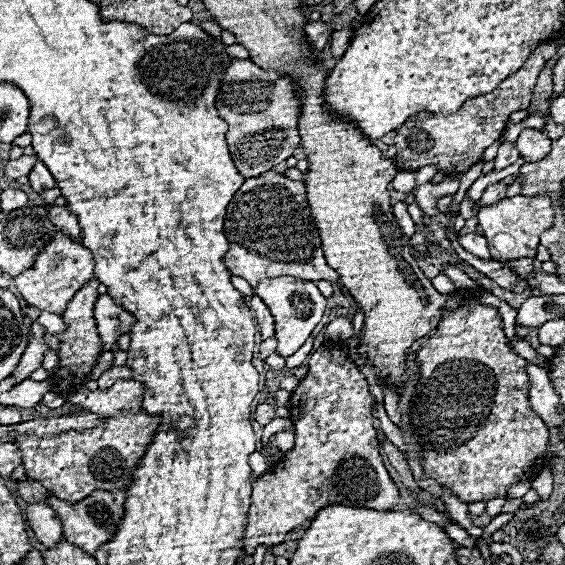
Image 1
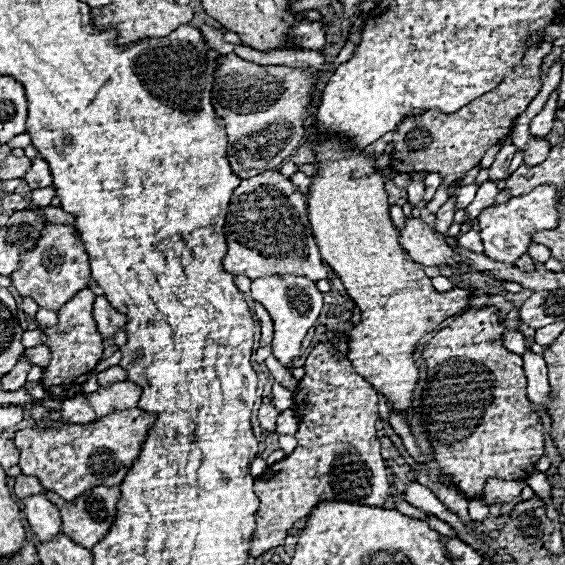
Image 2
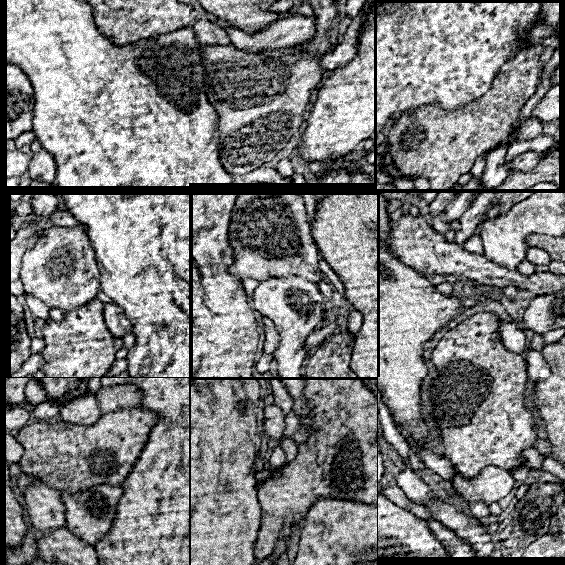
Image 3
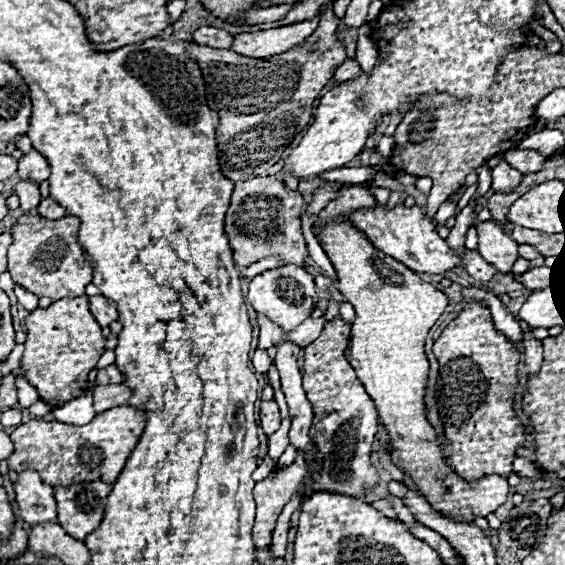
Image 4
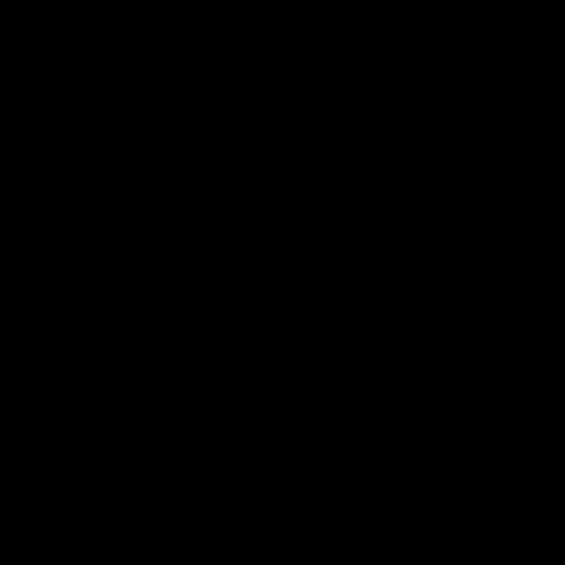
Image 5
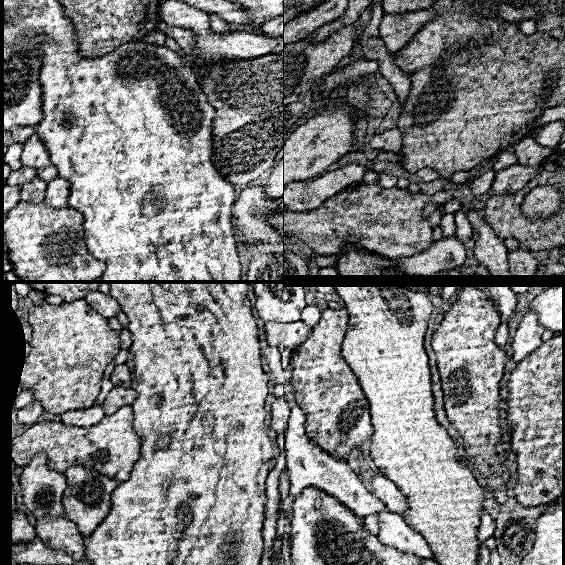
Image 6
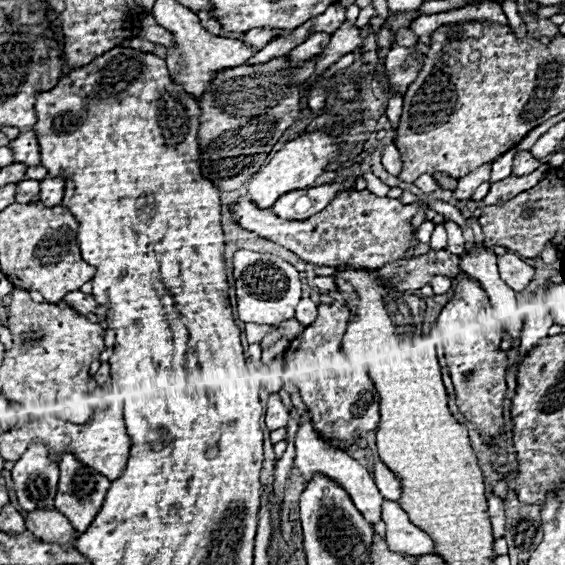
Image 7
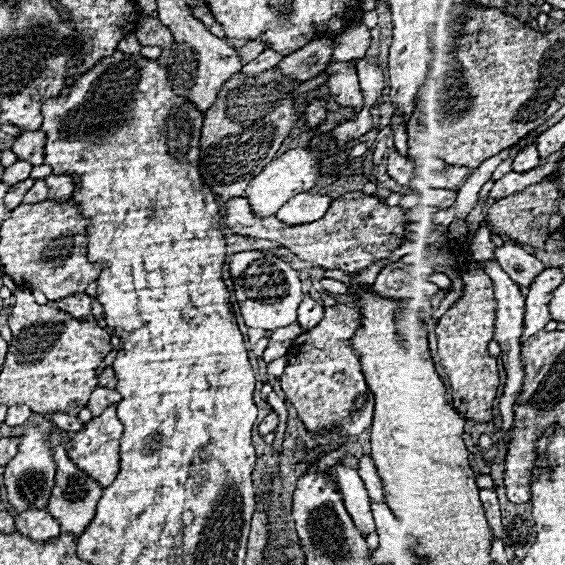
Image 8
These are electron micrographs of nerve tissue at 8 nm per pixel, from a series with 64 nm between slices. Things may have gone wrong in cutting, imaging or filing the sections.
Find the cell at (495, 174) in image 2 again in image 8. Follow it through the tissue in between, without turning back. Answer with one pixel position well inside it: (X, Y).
(512, 183)

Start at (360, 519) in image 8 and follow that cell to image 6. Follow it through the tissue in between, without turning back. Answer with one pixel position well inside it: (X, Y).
(308, 467)

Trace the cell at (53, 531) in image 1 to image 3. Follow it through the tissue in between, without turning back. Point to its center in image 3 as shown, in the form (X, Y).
(45, 506)

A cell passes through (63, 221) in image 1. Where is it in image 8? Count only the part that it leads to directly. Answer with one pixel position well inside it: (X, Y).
(62, 186)

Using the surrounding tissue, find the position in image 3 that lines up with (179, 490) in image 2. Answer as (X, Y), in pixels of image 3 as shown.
(184, 491)

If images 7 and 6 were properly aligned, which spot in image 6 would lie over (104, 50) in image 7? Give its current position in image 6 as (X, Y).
(113, 46)

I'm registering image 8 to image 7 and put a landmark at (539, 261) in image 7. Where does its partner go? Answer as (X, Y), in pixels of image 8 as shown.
(544, 256)

